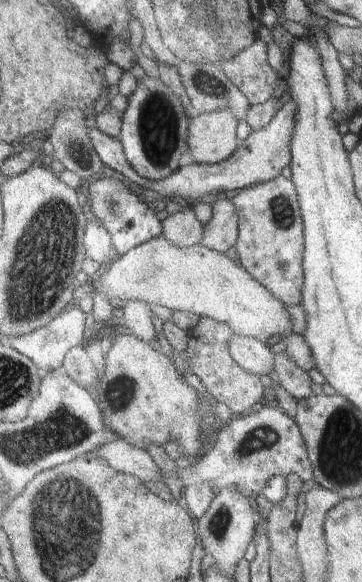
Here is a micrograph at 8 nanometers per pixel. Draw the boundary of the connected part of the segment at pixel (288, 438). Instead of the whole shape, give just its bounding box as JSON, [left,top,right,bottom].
[179,407,314,495]

